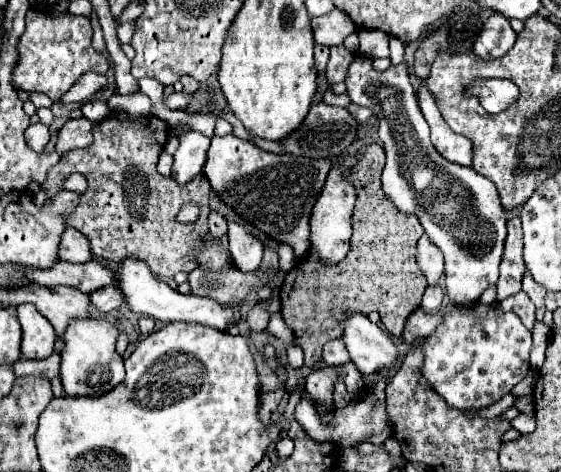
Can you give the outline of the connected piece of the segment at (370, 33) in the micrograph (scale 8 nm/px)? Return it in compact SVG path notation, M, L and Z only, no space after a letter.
M360 29L360 53L376 59L376 57L388 57L388 35L378 29Z

